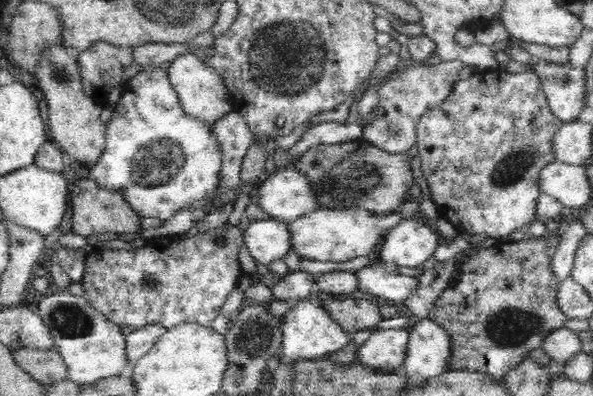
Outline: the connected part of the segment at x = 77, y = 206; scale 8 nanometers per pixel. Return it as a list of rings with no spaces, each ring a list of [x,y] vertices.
[[[92,178],[78,180],[71,191],[73,225],[72,231],[82,237],[103,232],[135,233],[143,231],[143,216],[129,204],[129,201],[117,191],[111,191],[105,186],[100,186]]]

